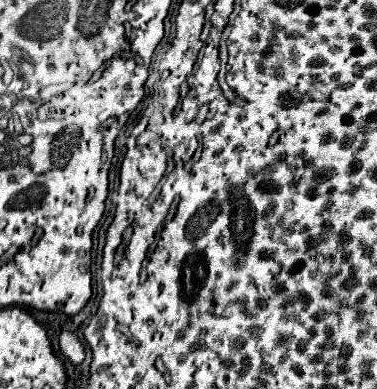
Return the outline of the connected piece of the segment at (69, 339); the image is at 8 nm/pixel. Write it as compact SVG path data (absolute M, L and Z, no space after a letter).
M70 331L60 335L60 349L62 349L62 353L64 353L74 365L82 363L84 357L86 357L86 349L84 349L84 345L80 343L78 335L76 335L76 333L70 333Z

